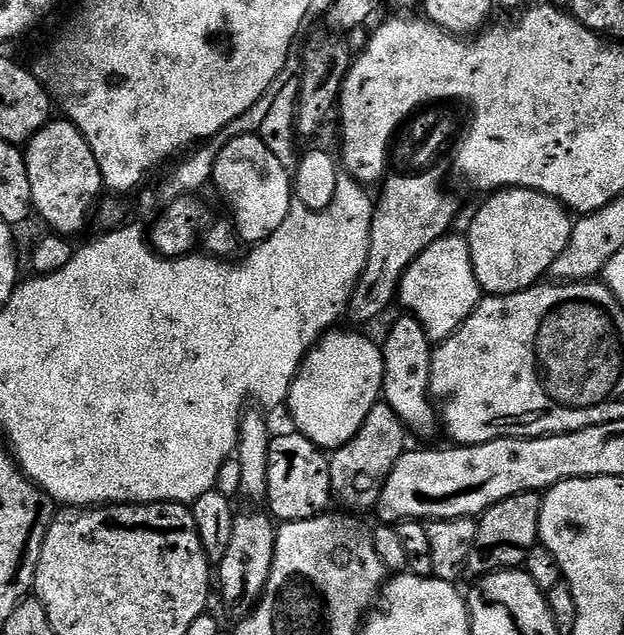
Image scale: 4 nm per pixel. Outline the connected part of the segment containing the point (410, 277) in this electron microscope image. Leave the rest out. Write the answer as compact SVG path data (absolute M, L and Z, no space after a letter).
M464 235L442 236L415 262L405 269L405 277L399 289L400 303L405 303L404 311L414 316L423 325L430 341L440 342L452 336L461 323L476 310L483 299L479 282L473 273L469 241Z

